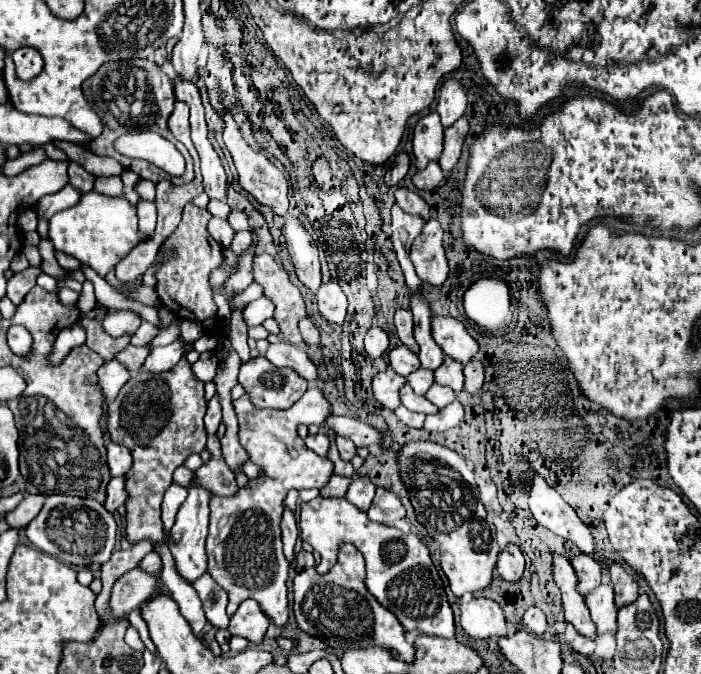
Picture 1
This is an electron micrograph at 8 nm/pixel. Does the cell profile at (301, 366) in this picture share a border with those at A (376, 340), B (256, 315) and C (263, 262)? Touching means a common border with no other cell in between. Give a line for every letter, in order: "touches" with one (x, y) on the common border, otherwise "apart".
A: apart
B: apart
C: touches (291, 342)

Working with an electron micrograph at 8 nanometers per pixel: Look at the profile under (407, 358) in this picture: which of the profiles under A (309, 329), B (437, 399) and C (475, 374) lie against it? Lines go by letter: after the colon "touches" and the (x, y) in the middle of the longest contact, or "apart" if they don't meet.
A: apart
B: apart
C: apart

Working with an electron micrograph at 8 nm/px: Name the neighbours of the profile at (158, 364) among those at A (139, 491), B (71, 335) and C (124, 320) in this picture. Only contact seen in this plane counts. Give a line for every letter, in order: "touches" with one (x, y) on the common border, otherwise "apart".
A: touches (162, 371)
B: apart
C: apart

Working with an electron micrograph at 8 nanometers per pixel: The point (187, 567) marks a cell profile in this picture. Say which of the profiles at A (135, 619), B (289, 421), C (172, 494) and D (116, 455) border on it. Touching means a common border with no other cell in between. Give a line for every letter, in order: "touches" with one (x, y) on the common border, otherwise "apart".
A: apart
B: touches (208, 533)
C: touches (179, 506)
D: apart

